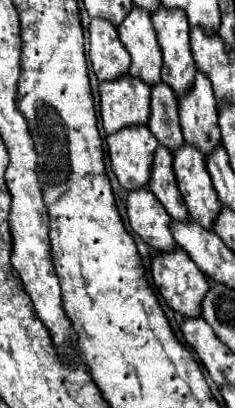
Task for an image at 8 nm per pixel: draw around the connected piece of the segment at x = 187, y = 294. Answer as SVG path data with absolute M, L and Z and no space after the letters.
M175 248L167 254L157 254L151 262L151 274L155 280L155 286L159 288L165 302L179 312L185 318L199 318L201 316L201 300L205 298L205 292L209 290L209 282L205 274L195 266L195 262L183 252L181 248Z

